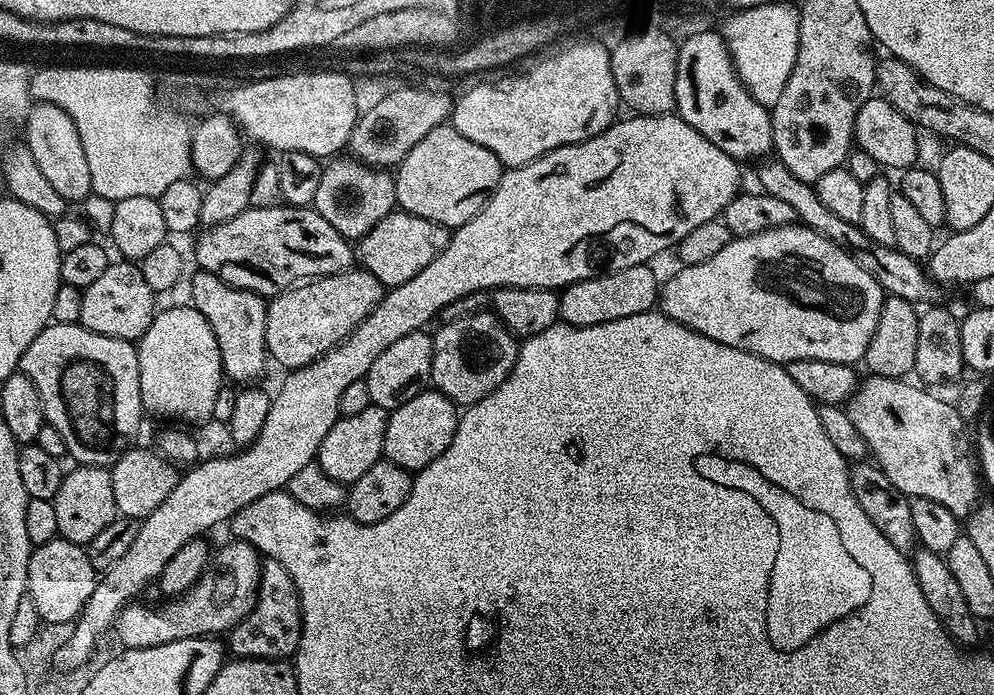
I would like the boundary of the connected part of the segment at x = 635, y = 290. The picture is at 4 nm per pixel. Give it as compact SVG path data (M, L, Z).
M641 266L605 275L595 285L597 288L593 292L594 284L591 280L580 280L577 284L569 284L559 293L559 319L565 324L575 324L578 328L585 328L602 322L614 322L618 318L630 318L630 314L653 311L658 300L658 280L656 284L656 276L650 269L651 267Z

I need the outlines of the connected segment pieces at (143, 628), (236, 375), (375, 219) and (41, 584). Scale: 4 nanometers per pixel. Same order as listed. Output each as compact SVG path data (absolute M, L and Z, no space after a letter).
M241 540L229 541L217 554L219 566L214 566L191 591L168 603L160 612L139 604L127 605L114 625L122 646L146 649L172 641L206 638L219 635L218 632L227 633L240 624L252 612L259 596L262 560L251 543Z
M197 271L192 280L192 299L190 304L206 317L217 344L221 348L223 375L230 381L237 380L240 386L248 386L251 380L256 380L264 372L266 361L266 318L268 304L265 297L256 292L247 292L245 288L236 288L228 284L213 272Z
M352 158L340 159L323 165L314 207L322 218L326 218L326 222L330 222L330 226L334 226L334 230L356 242L397 207L396 182L387 171L377 170Z
M57 538L31 549L26 592L45 625L71 625L84 611L90 594L94 594L97 579L98 572L91 564L89 553L79 544Z

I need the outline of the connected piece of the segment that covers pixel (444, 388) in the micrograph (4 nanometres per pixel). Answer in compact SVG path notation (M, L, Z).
M491 311L488 312L468 316L465 320L452 320L434 332L432 345L436 351L436 357L432 363L431 383L434 385L435 391L449 396L452 403L457 406L477 404L479 400L486 398L498 386L502 386L502 382L512 373L512 368L516 365L517 341L506 325Z

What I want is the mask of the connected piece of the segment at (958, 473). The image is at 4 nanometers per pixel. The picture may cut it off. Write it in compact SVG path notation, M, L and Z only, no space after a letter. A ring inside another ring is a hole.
M869 375L868 381L861 383L855 394L847 401L848 416L858 426L858 434L868 444L868 451L874 457L875 463L890 478L890 482L899 492L909 498L930 498L955 516L967 517L977 507L976 478L978 472L974 460L968 457L968 444L964 441L966 423L959 416L957 409L946 401L931 396L929 389L924 386L915 388L907 384L907 379L891 380L885 376Z

